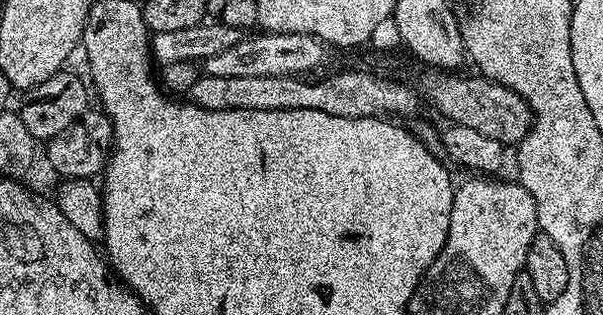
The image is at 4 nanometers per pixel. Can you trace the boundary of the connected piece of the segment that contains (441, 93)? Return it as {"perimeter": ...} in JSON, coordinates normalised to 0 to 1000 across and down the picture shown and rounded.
{"perimeter":[[[713,229],[710,235],[713,238],[700,260],[701,295],[698,292],[698,302],[703,317],[706,311],[711,330],[720,337],[730,365],[743,378],[740,384],[745,390],[783,406],[789,413],[789,419],[794,419],[794,425],[826,448],[826,454],[834,463],[857,457],[877,419],[884,394],[884,359],[876,340],[872,317],[862,311],[862,305],[846,279],[833,276],[826,263],[818,263],[801,241],[788,241],[789,248],[783,248],[779,241],[760,241],[766,235],[748,235],[743,229]]]}

